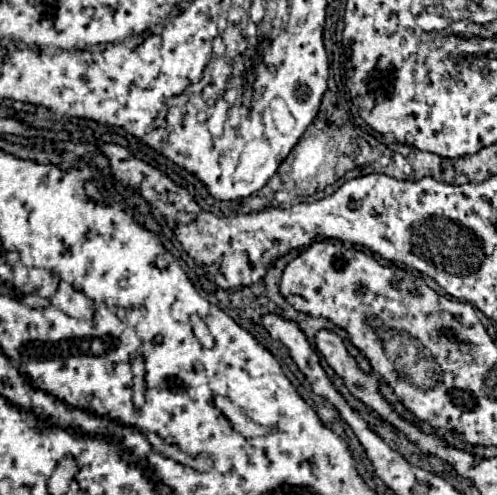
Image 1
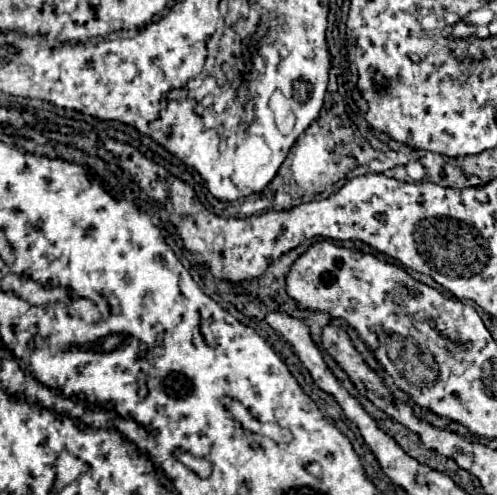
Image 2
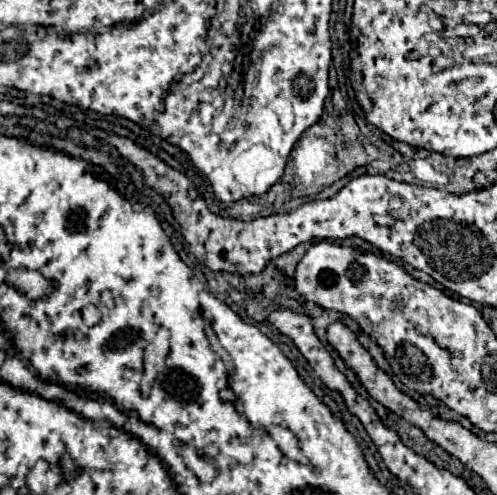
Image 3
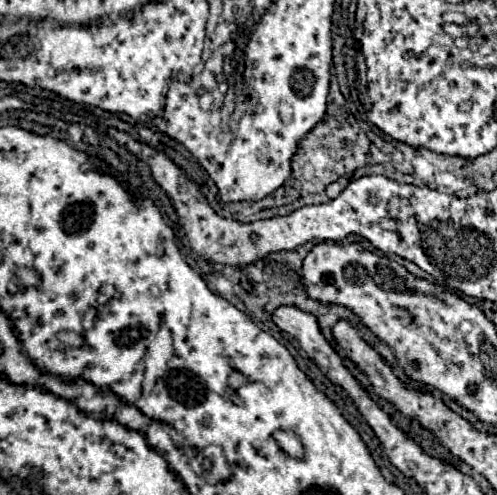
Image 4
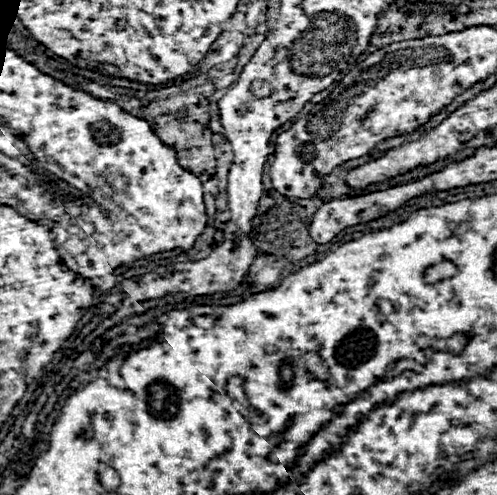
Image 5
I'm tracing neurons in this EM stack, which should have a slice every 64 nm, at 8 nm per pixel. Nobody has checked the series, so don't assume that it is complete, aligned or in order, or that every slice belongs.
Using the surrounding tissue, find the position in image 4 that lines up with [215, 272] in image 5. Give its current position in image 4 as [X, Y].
[211, 230]

